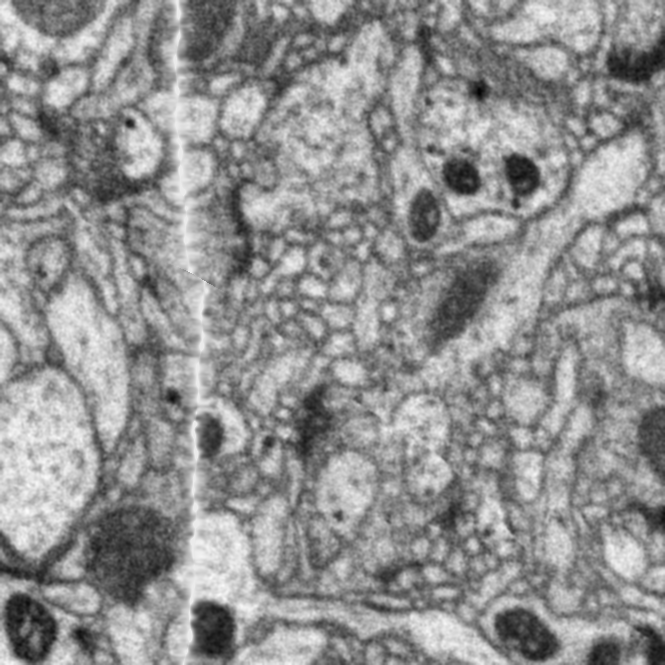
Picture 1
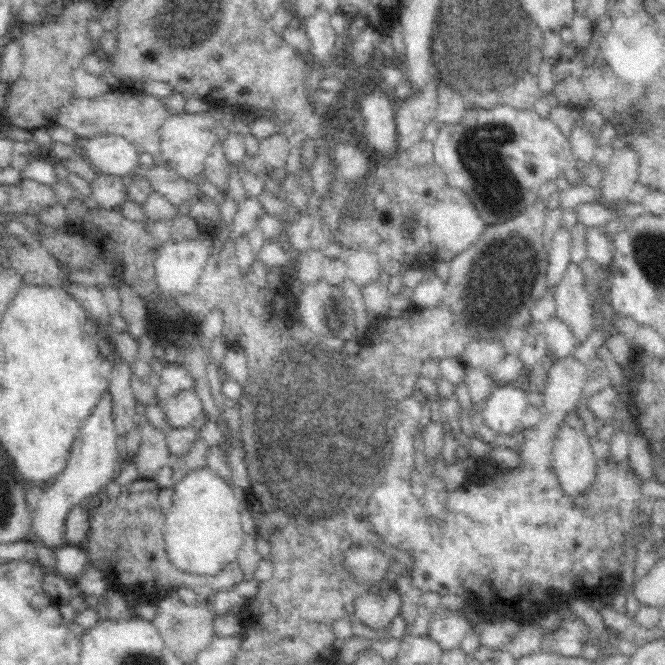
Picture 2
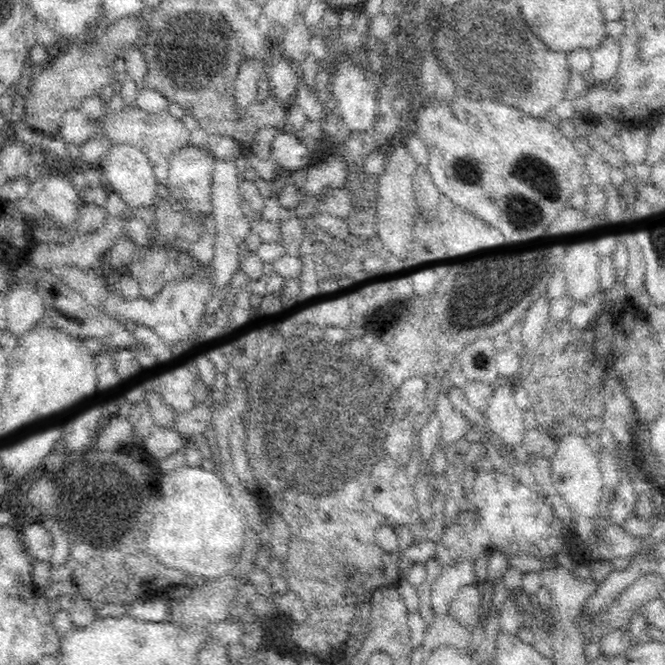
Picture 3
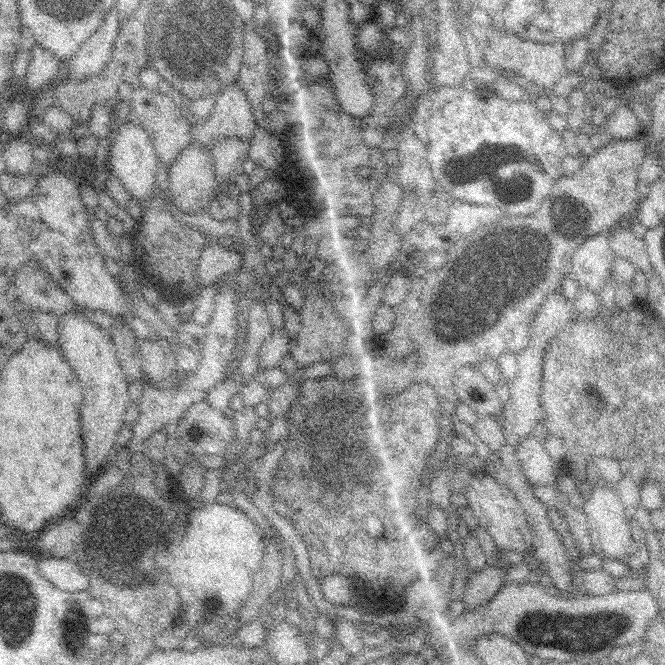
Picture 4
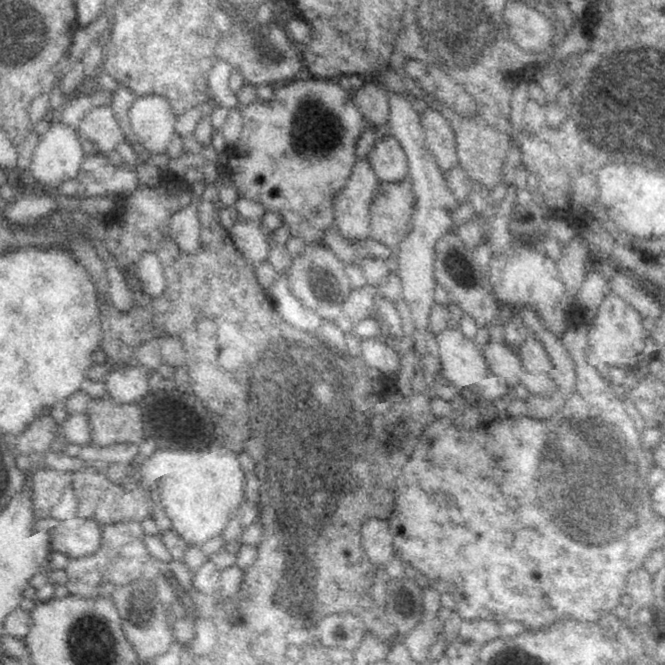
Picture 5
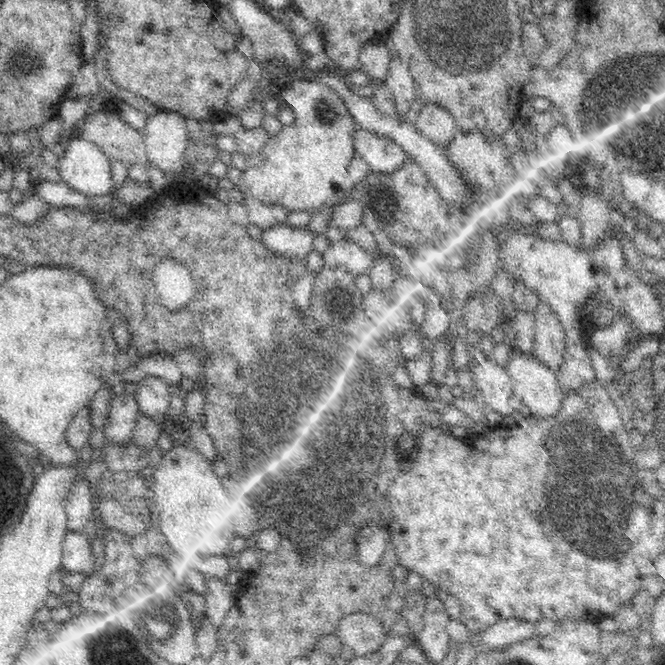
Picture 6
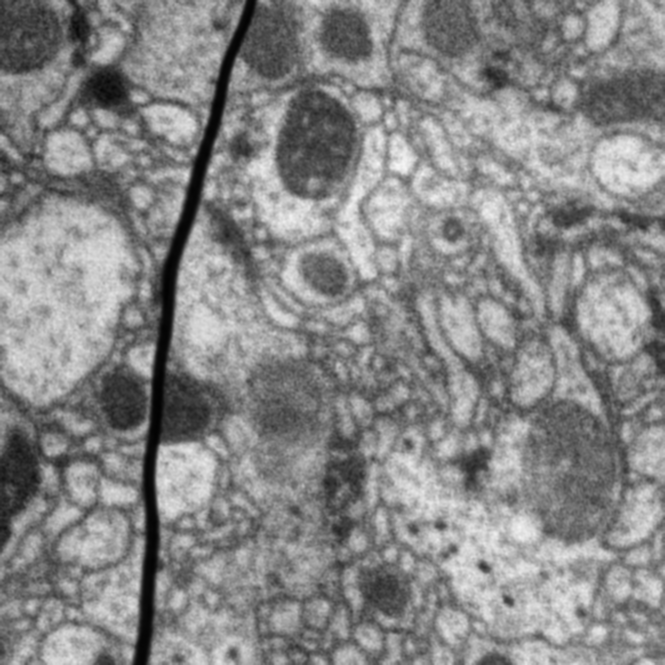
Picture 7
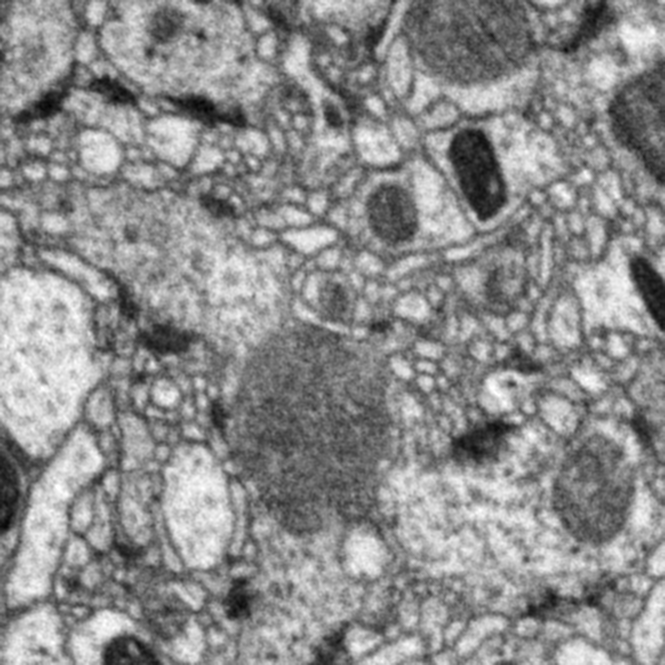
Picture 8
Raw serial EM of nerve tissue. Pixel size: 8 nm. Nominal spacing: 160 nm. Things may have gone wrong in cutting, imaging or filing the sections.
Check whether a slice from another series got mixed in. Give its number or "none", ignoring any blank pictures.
none

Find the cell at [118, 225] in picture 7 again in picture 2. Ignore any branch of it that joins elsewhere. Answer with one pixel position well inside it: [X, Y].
[52, 370]

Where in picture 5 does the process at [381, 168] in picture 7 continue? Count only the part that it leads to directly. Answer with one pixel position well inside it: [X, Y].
[352, 207]

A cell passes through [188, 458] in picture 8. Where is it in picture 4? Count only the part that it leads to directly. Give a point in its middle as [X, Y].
[213, 567]

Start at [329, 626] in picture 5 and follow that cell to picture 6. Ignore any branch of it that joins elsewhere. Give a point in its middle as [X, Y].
[358, 631]

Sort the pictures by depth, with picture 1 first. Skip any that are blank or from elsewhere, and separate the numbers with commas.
1, 4, 3, 2, 8, 6, 5, 7

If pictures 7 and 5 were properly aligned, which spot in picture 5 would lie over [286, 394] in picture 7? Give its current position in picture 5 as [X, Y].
[297, 398]

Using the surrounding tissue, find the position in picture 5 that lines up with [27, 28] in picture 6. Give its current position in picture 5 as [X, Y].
[30, 12]

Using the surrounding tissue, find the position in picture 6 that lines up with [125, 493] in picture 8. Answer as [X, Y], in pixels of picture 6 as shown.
[122, 501]

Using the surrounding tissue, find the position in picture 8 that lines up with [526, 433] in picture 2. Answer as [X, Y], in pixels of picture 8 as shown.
[532, 428]

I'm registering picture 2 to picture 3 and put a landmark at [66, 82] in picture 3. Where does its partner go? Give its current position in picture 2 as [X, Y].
[51, 85]

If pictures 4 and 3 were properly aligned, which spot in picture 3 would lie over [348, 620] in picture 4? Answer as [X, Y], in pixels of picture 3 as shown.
[342, 600]

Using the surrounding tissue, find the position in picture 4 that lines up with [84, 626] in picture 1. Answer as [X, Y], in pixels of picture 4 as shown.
[79, 612]

